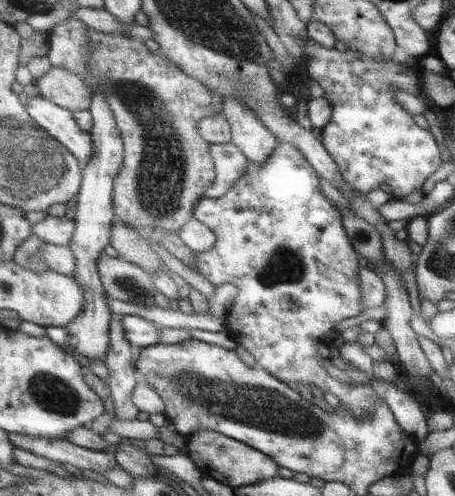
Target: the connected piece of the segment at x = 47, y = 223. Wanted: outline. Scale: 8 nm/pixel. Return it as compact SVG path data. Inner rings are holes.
M70 214L63 217L47 216L33 225L33 234L41 237L46 243L58 246L69 246L76 231L75 220Z

